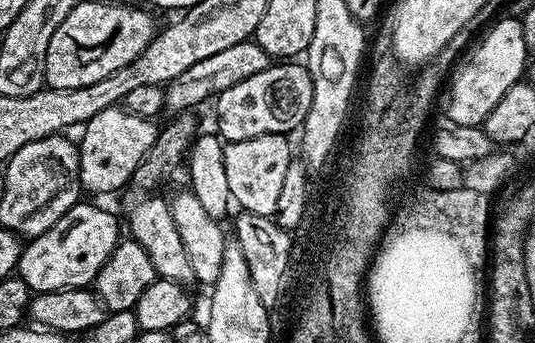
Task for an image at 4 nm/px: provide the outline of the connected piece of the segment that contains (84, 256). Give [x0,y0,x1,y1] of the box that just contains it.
[18,201,122,293]

